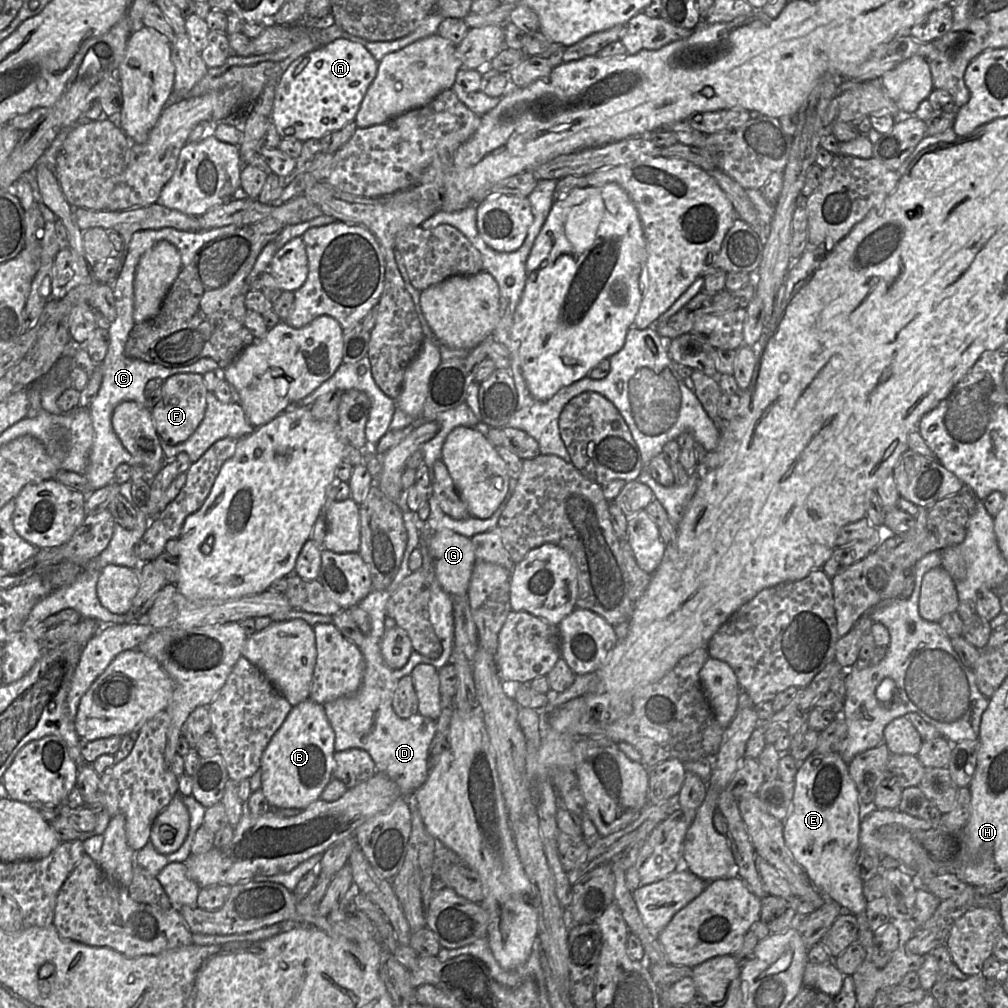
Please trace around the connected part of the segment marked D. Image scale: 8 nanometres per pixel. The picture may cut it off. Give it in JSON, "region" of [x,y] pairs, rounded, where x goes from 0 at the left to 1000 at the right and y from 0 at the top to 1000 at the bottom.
{"region":[[[410,507],[399,508],[405,528],[405,538],[397,564],[382,585],[369,585],[355,600],[363,606],[368,615],[368,626],[361,631],[356,642],[362,655],[361,671],[355,686],[344,691],[335,692],[321,699],[324,714],[332,728],[332,747],[345,743],[362,744],[372,757],[374,766],[389,773],[398,787],[406,789],[418,781],[425,772],[426,740],[434,725],[434,715],[414,707],[405,713],[397,712],[390,703],[391,688],[399,672],[382,672],[385,667],[378,648],[382,628],[383,600],[401,573],[407,569],[406,553],[416,538],[415,525],[409,517]]]}

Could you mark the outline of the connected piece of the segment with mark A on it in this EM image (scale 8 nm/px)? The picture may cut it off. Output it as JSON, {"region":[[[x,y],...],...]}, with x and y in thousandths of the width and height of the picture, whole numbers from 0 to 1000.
{"region":[[[336,38],[300,55],[278,75],[269,120],[282,138],[319,138],[351,120],[376,62],[355,42]]]}

